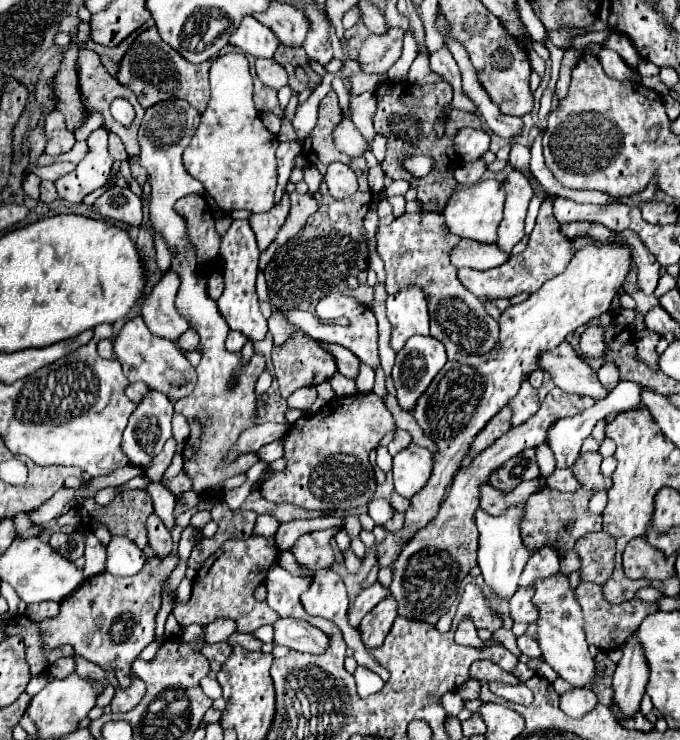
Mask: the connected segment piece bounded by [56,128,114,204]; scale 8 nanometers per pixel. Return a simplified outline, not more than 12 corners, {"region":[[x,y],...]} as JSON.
{"region":[[106,128],[86,140],[88,154],[56,182],[60,198],[82,202],[112,170]]}

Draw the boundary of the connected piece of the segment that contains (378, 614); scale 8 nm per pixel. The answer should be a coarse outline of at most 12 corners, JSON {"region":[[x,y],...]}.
{"region":[[384,598],[360,624],[366,648],[384,644],[396,618],[396,600]]}

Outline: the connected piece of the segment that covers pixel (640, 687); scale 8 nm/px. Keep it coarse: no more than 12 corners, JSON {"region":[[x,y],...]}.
{"region":[[636,634],[614,670],[612,702],[624,718],[640,710],[648,664]]}

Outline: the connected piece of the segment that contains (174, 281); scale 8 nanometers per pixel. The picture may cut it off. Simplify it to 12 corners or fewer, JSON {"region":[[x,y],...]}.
{"region":[[170,268],[142,302],[150,332],[172,342],[190,328],[174,306]]}

